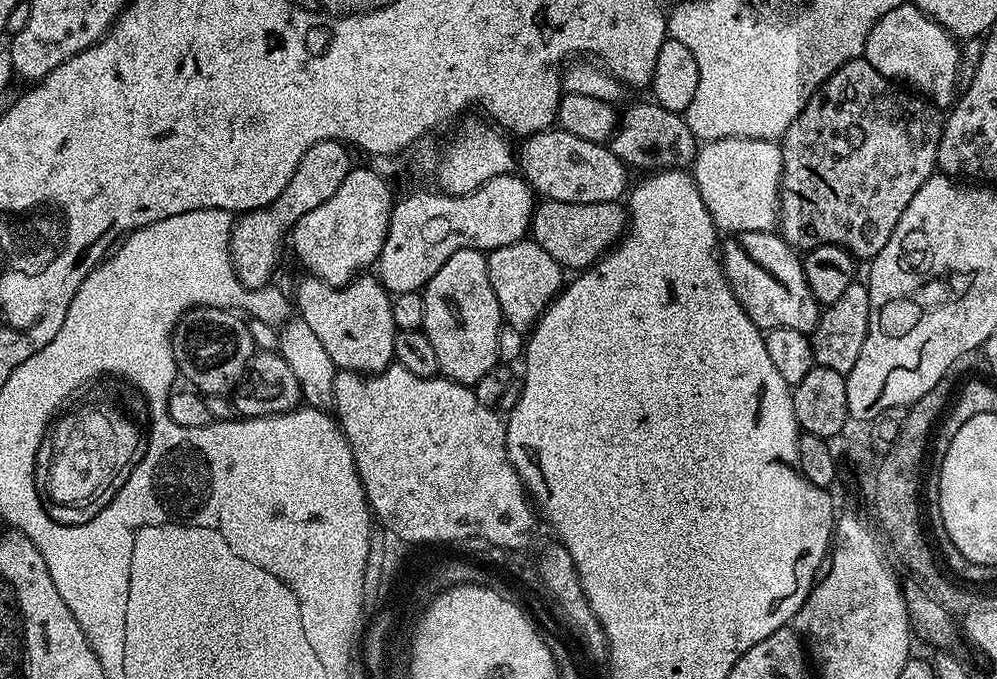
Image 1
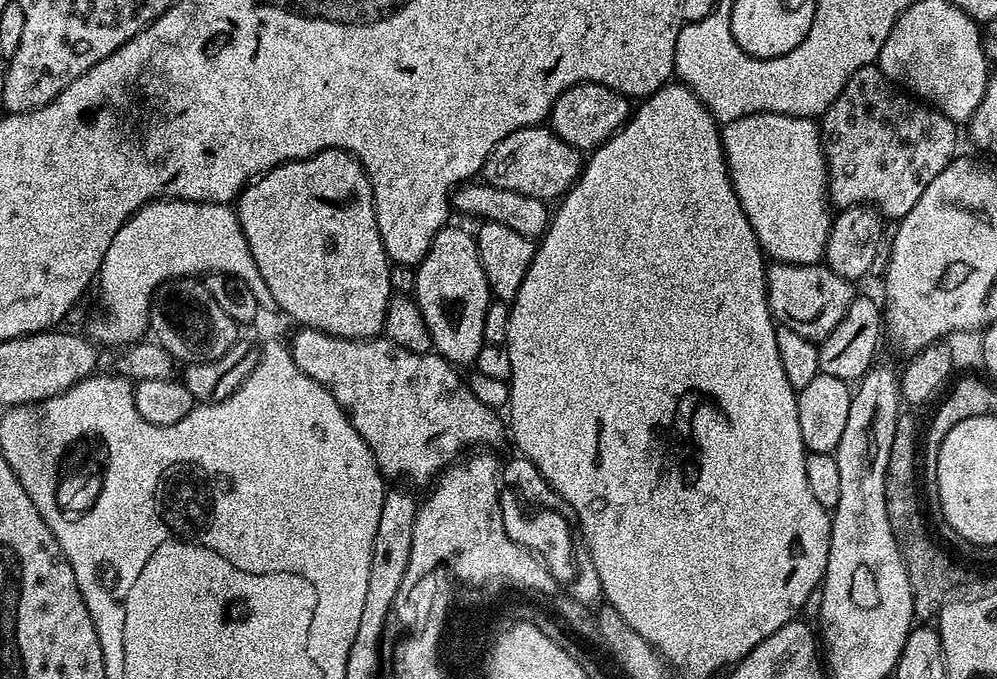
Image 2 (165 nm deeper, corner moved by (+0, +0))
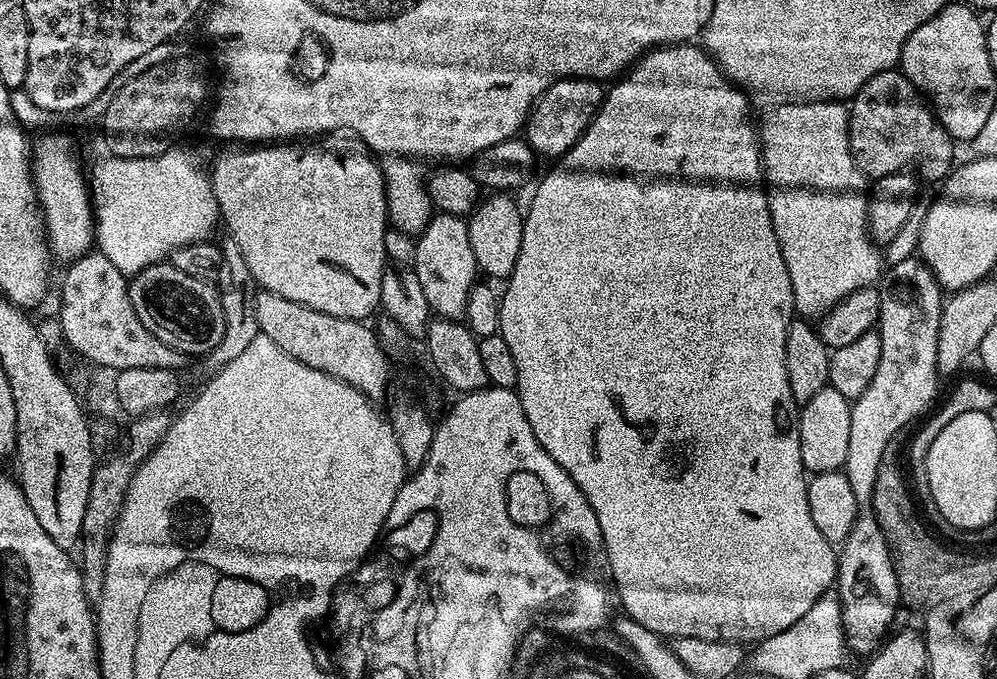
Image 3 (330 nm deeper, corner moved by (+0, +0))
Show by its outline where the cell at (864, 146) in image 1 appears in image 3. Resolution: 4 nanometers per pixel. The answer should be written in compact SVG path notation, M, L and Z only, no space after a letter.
M899 70L874 74L858 90L848 110L848 133L854 162L869 178L903 172L917 164L921 177L940 182L954 167L957 145L952 135L941 126L925 97Z

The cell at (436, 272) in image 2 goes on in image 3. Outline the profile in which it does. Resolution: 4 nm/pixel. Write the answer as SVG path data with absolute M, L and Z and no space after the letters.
M444 212L433 215L428 225L424 227L424 231L415 237L415 242L414 267L418 274L418 283L426 294L426 302L430 302L432 311L437 317L463 321L470 290L478 280L478 269L474 250L470 246L467 219Z

